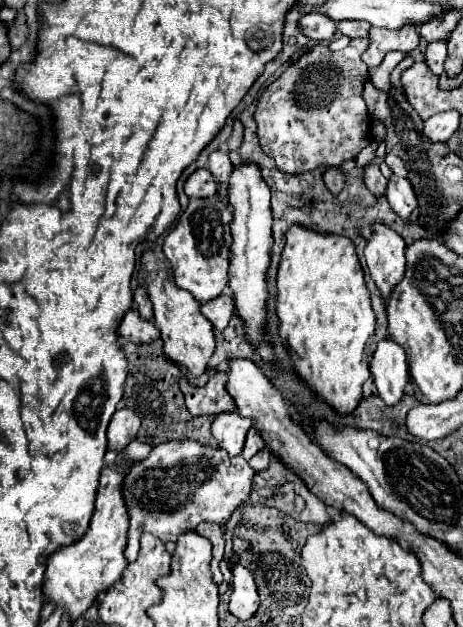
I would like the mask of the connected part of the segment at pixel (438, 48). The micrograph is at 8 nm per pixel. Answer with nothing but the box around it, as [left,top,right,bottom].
[425,41,447,75]

